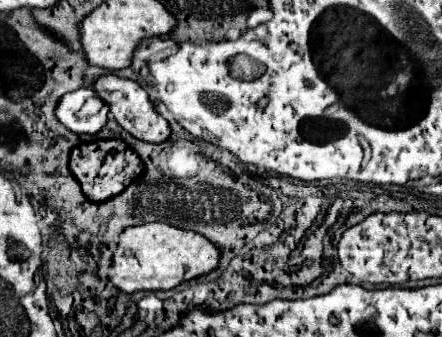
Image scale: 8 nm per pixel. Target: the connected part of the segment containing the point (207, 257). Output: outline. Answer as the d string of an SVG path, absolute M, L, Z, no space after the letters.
M163 222L141 224L127 228L119 236L119 248L113 256L113 266L109 280L123 292L159 292L173 290L181 282L205 276L217 270L221 260L221 250L215 242L203 238L197 232L181 230Z

